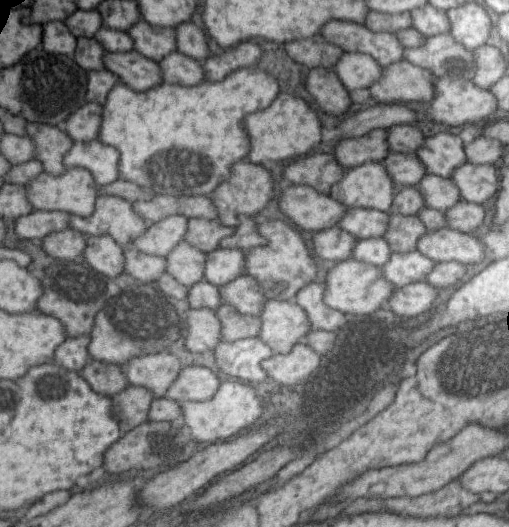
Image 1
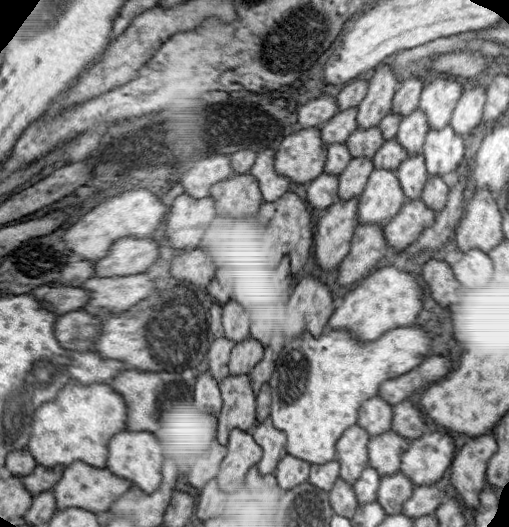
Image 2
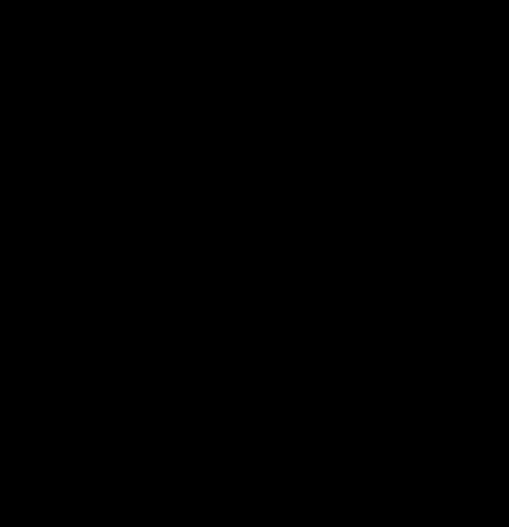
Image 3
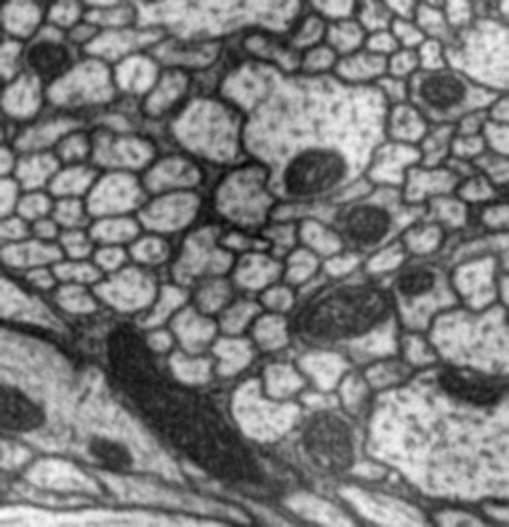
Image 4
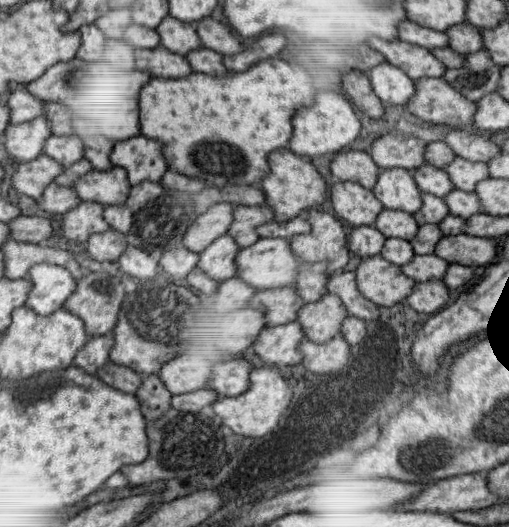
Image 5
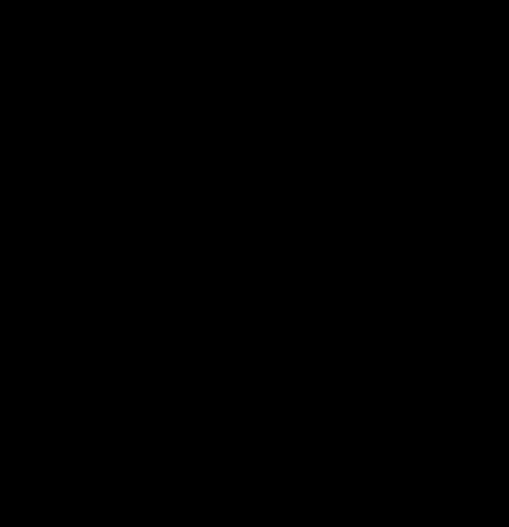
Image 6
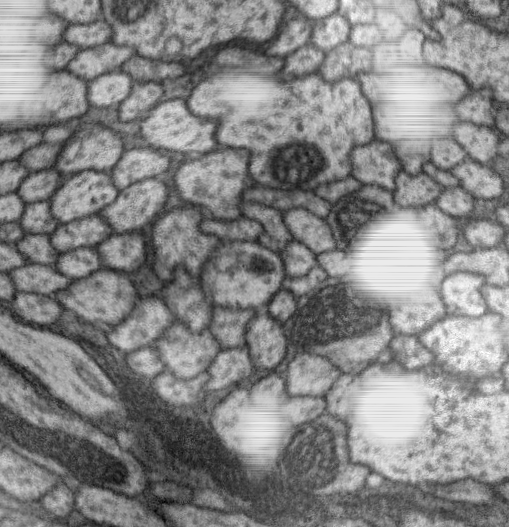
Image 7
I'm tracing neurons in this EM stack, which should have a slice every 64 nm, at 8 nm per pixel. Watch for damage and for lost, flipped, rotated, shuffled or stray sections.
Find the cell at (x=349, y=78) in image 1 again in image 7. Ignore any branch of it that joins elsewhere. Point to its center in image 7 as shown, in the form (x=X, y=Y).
(x=112, y=90)

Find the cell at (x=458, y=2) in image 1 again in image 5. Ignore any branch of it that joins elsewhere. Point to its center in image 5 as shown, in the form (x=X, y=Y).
(x=486, y=9)

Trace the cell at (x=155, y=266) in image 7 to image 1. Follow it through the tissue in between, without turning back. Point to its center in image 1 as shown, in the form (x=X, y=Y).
(x=283, y=266)

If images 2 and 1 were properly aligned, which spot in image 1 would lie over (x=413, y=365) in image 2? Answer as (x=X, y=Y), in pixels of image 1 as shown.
(x=250, y=71)

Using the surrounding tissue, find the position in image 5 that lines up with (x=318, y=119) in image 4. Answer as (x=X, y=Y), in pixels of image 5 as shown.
(x=204, y=112)

